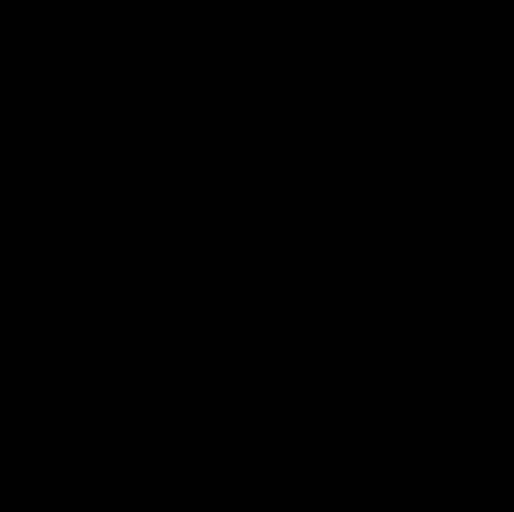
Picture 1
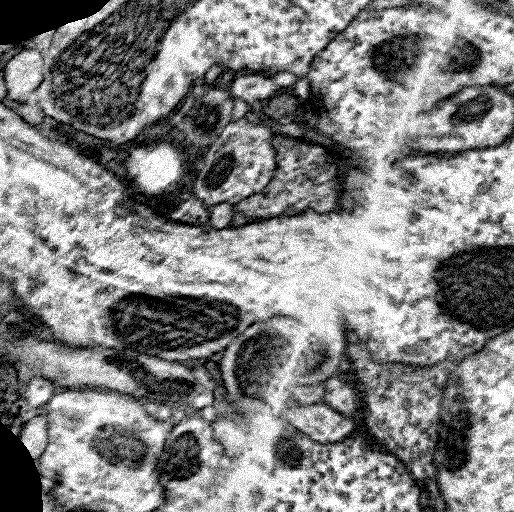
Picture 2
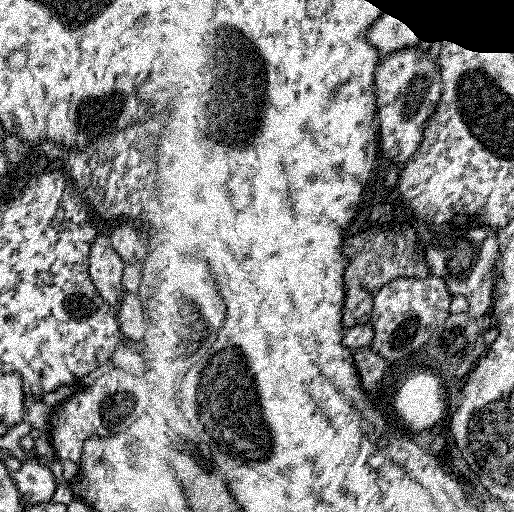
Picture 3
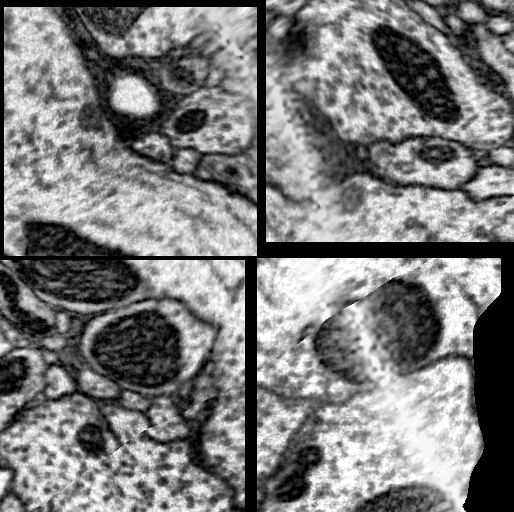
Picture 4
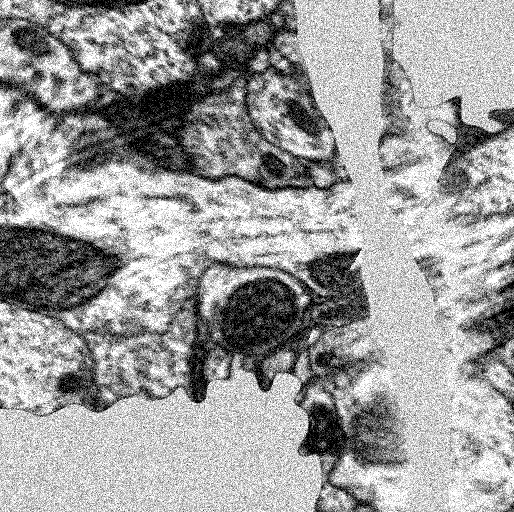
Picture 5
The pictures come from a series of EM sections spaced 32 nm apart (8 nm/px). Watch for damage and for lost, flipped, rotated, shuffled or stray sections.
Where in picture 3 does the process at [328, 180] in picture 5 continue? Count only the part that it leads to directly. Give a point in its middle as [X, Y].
[360, 336]

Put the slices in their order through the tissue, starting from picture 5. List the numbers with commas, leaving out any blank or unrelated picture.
5, 4, 2, 3

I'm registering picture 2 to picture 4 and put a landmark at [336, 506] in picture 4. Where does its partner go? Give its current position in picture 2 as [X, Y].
[502, 461]

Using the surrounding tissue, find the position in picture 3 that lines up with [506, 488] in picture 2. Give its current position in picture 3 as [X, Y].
[50, 56]

